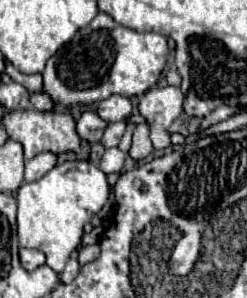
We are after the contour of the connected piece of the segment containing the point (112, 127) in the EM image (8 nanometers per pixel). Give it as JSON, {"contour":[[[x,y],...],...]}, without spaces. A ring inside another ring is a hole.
{"contour":[[[113,122],[113,124],[107,124],[105,134],[103,134],[103,138],[101,138],[101,144],[103,144],[105,148],[117,146],[119,140],[121,140],[121,136],[123,136],[123,132],[125,132],[125,122]]]}

